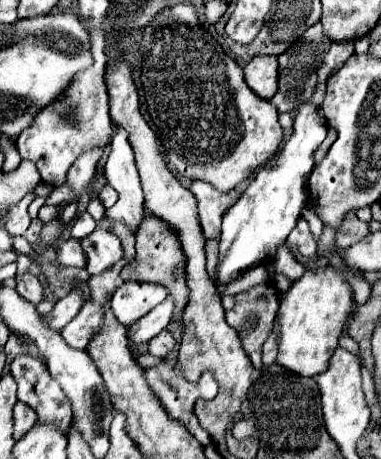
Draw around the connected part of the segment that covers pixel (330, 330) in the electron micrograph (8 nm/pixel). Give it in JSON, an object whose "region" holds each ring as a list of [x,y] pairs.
{"region":[[[332,267],[322,269],[308,269],[298,281],[292,283],[290,291],[282,297],[280,309],[278,309],[278,357],[276,363],[284,369],[290,369],[292,373],[298,373],[302,377],[316,377],[322,371],[328,369],[328,361],[338,347],[338,337],[344,329],[346,319],[352,313],[352,289],[346,281],[346,277]]]}

